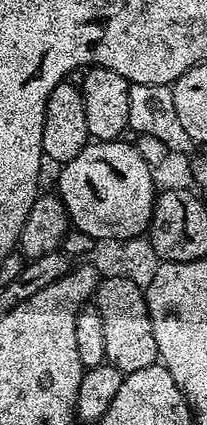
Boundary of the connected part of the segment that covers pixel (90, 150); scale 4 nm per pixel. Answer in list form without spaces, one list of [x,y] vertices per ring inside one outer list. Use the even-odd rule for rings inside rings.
[[[89,142],[60,171],[58,194],[68,214],[69,224],[95,239],[110,237],[130,239],[143,236],[152,219],[158,186],[152,180],[154,167],[142,157],[131,142]]]

